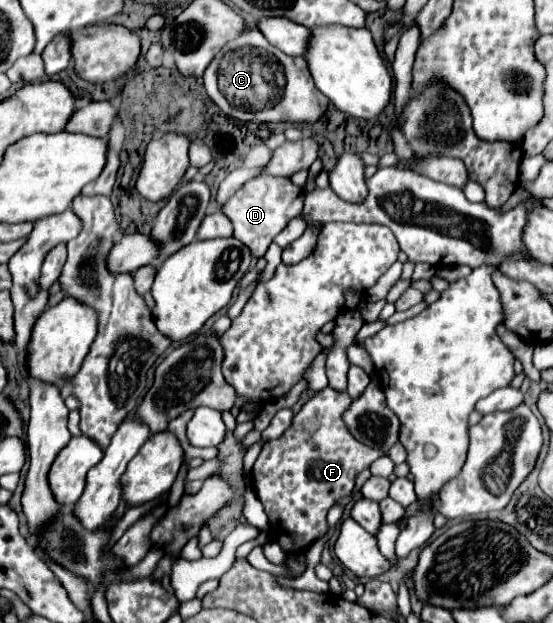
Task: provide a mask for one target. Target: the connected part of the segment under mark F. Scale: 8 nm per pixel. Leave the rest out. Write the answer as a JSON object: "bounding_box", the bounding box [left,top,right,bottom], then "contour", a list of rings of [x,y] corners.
{"bounding_box":[253,386,383,554],"contour":[[[329,386],[315,392],[315,396],[303,404],[299,414],[295,414],[291,426],[279,438],[267,442],[259,458],[255,460],[253,490],[257,492],[259,500],[265,506],[265,514],[269,516],[269,540],[277,542],[285,554],[303,554],[315,540],[323,538],[329,528],[325,522],[329,508],[337,500],[349,496],[355,486],[355,478],[363,470],[367,470],[371,462],[383,456],[381,450],[369,448],[359,440],[355,440],[345,428],[341,416],[349,404],[351,404],[351,396],[347,392],[337,392]]]}

